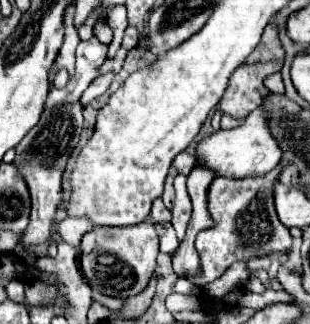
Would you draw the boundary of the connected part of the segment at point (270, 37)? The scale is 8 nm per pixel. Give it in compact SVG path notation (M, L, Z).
M275 21L269 23L269 27L265 29L259 45L247 57L247 63L259 63L259 61L271 61L271 59L285 59L283 45L279 41L279 29L277 29Z

